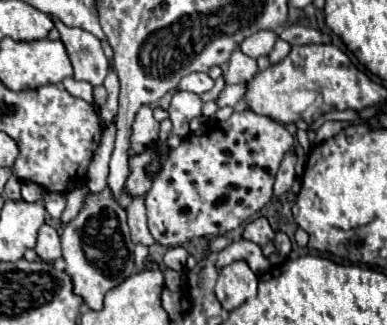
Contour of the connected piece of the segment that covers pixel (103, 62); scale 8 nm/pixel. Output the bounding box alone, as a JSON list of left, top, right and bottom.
[52,17,108,85]

